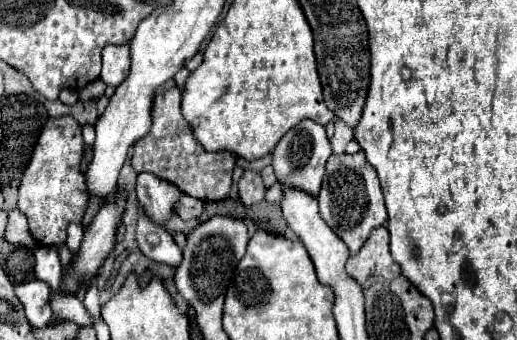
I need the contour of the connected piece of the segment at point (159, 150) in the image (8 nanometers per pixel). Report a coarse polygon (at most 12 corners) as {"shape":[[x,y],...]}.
{"shape":[[181,90],[157,92],[131,166],[205,200],[231,188],[231,152],[205,152]]}

